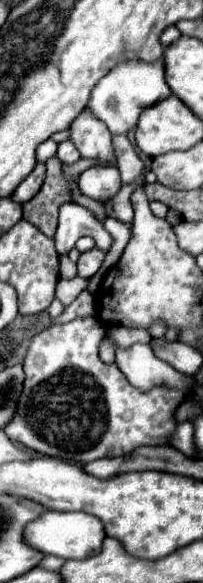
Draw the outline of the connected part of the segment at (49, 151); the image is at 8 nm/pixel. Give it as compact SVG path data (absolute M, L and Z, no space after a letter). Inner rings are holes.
M45 140L43 144L39 144L37 148L37 162L45 162L47 158L55 156L55 150L57 150L57 142L55 140Z

